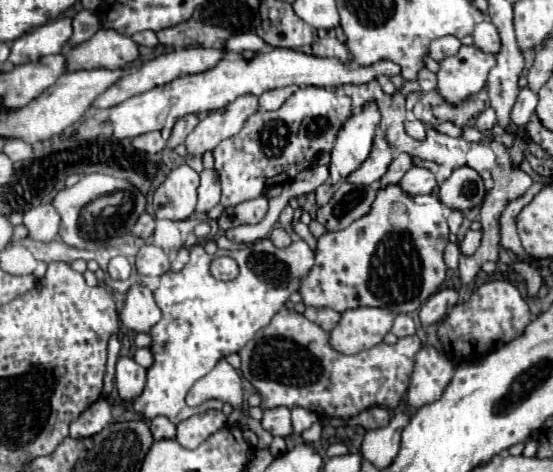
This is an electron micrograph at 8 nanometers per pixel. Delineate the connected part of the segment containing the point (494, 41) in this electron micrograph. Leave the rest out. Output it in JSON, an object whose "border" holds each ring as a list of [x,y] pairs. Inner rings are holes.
{"border":[[[482,20],[480,24],[476,24],[472,36],[474,36],[474,44],[480,50],[490,52],[490,54],[498,54],[498,50],[500,50],[500,36],[498,36],[496,26],[490,20]]]}

